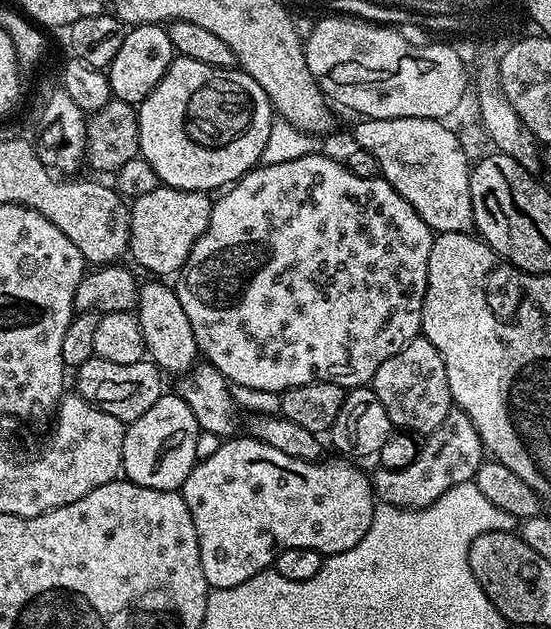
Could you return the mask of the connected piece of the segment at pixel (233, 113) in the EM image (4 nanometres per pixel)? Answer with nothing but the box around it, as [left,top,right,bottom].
[137,56,273,191]

